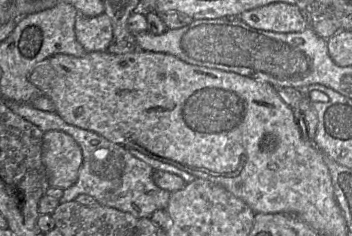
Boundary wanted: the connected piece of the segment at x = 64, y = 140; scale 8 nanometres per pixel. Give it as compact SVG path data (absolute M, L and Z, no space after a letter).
M49 130L44 132L42 148L50 187L66 189L72 186L83 160L78 143L65 132Z

